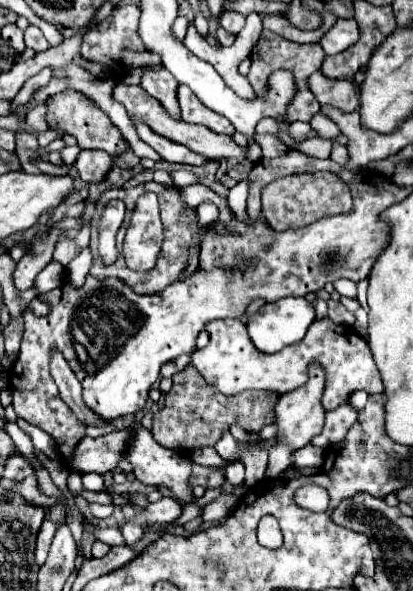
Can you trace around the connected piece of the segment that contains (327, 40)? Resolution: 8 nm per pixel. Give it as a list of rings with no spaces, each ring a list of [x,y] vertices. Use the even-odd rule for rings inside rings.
[[[338,18],[336,24],[322,36],[320,44],[326,54],[338,54],[338,52],[346,50],[348,46],[352,46],[356,40],[358,40],[358,26],[356,26],[354,18],[350,18],[350,20]]]

